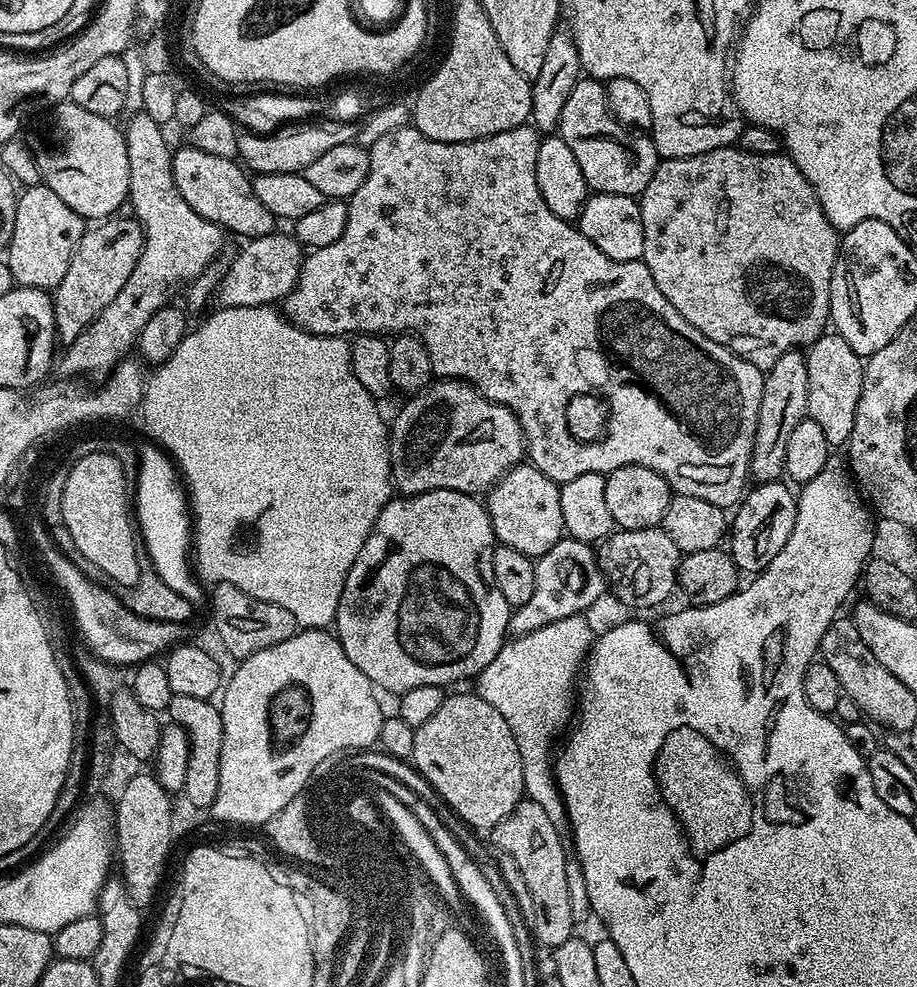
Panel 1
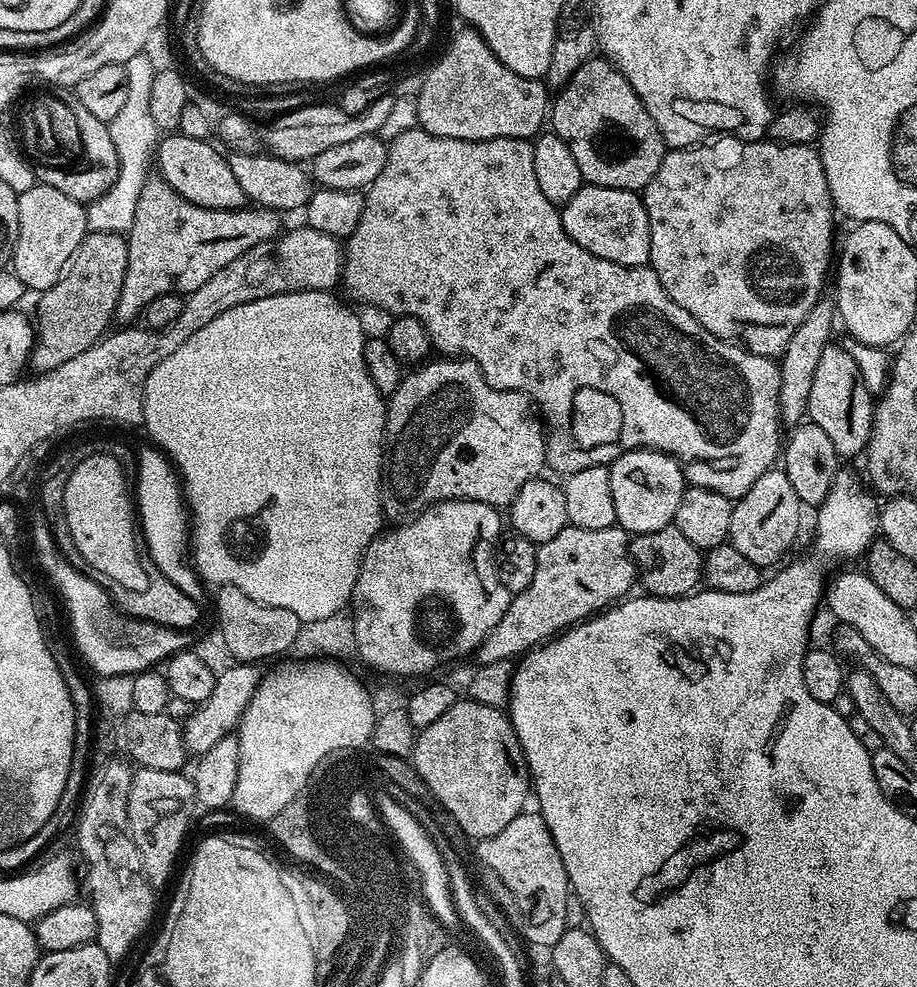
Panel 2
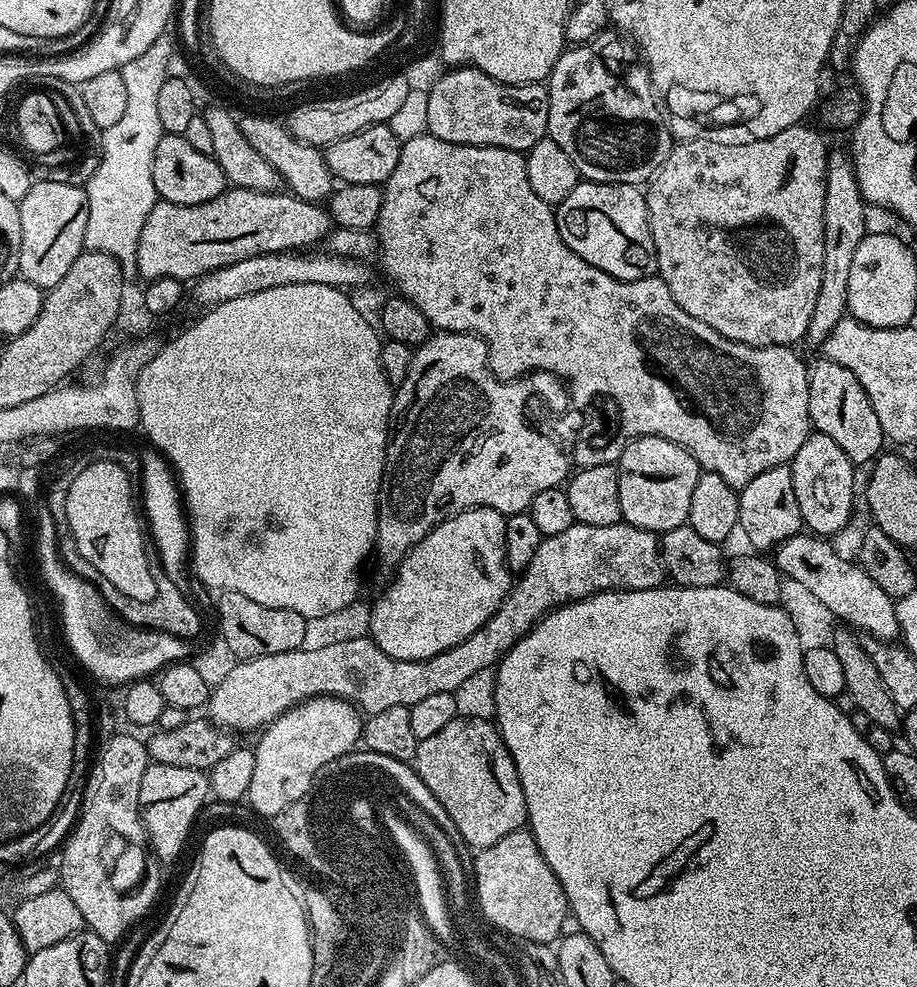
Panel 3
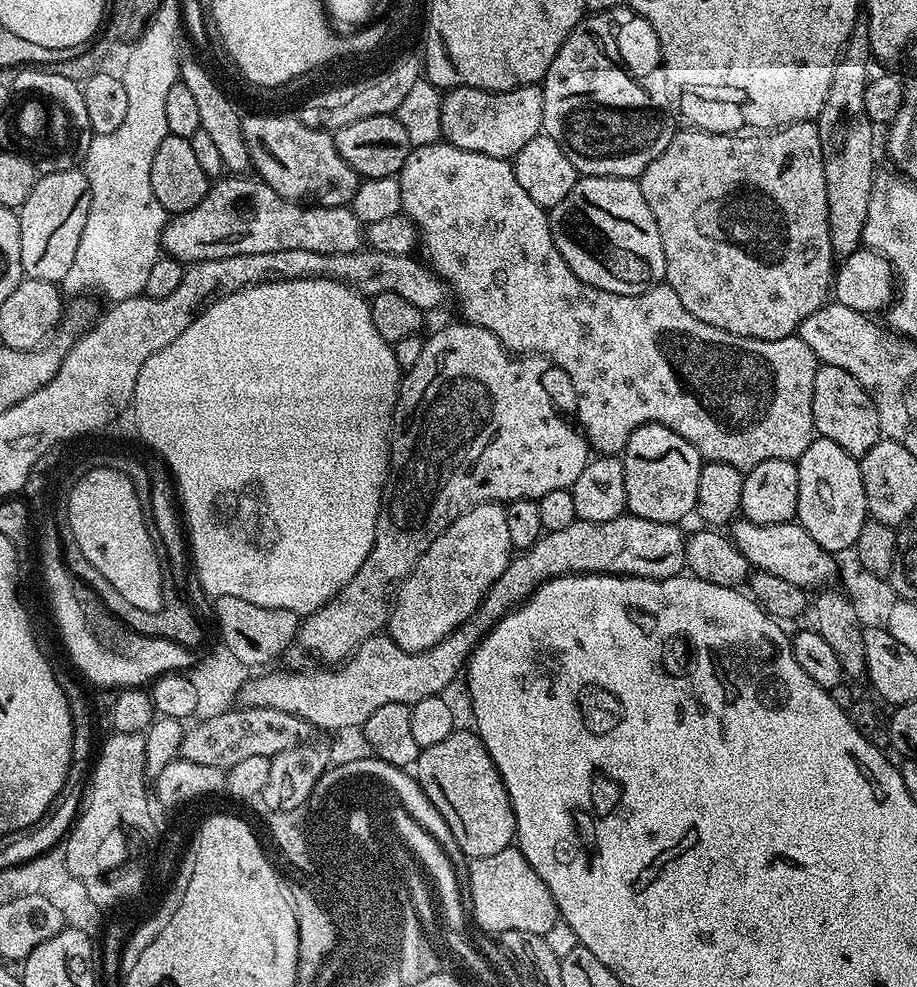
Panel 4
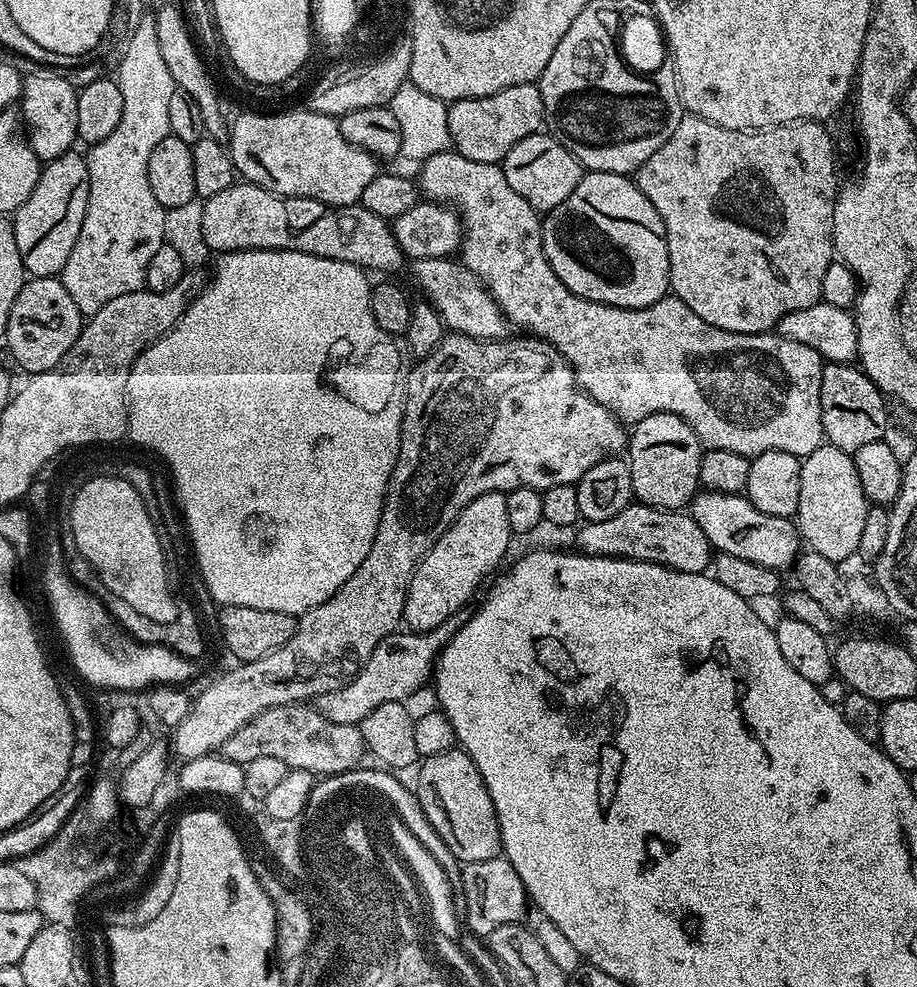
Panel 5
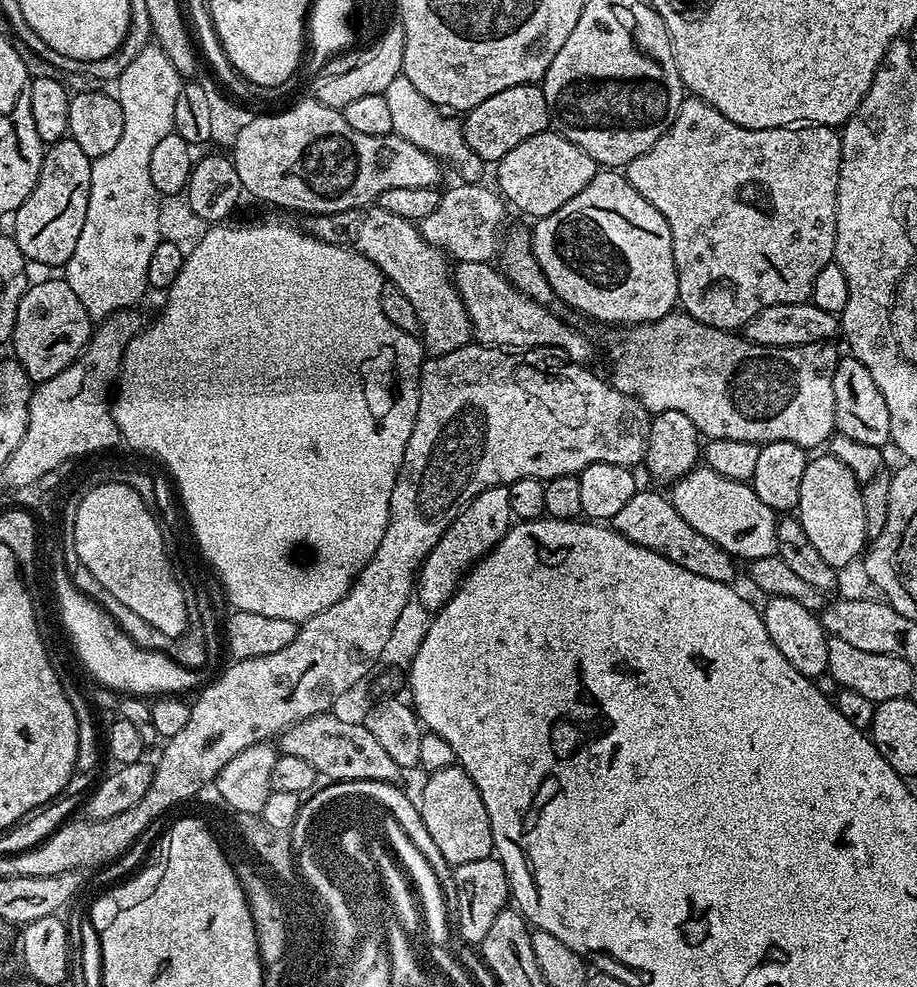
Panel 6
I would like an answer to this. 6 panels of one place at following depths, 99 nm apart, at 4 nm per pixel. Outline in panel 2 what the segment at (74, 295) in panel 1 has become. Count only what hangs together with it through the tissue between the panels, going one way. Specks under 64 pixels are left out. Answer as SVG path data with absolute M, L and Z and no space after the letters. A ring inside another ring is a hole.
M89 231L78 250L72 256L72 263L64 269L63 276L54 286L39 293L34 315L34 331L36 341L32 344L31 367L37 373L58 370L62 362L70 362L70 358L78 358L82 350L90 350L109 331L108 323L113 323L118 298L122 294L122 282L126 278L126 262L128 261L128 242L118 232Z

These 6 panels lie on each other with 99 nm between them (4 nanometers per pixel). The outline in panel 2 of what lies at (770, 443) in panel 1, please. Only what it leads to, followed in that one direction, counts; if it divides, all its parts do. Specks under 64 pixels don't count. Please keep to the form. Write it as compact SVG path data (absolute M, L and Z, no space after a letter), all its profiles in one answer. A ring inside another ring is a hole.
M822 298L802 318L798 330L790 334L790 342L786 342L784 351L779 357L780 366L780 419L785 425L795 426L805 419L810 398L810 386L814 382L814 374L818 367L818 361L822 359L822 350L826 350L828 344L833 343L832 327L837 327L838 313L835 299Z

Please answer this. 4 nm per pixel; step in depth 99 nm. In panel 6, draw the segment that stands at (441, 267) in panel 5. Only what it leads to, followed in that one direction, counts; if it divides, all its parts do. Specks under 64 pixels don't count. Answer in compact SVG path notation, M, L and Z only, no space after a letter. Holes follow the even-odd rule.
M459 262L455 265L452 280L456 284L458 294L462 298L462 306L466 306L466 314L472 323L472 335L479 343L493 348L505 350L517 350L516 348L561 348L568 355L571 363L581 366L589 363L592 356L592 348L588 340L580 332L575 332L568 324L563 324L549 307L532 300L526 294L522 294L504 277L499 267L492 268L491 263L482 262Z

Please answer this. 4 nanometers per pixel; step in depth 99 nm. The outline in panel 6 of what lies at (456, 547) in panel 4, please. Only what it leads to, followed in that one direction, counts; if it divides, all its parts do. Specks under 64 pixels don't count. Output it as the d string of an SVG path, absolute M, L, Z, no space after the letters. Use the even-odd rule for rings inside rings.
M503 484L482 490L462 508L450 526L438 538L434 550L425 558L414 580L414 596L428 610L438 610L456 592L468 569L492 551L508 532L514 517L510 510L510 494Z

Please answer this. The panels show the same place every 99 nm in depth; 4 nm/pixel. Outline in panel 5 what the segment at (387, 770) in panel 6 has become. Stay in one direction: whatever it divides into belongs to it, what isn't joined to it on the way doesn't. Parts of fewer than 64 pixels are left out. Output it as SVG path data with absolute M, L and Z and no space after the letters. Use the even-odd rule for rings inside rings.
M304 702L267 708L262 714L256 715L245 726L242 726L237 734L231 735L220 749L220 754L228 761L234 761L241 766L254 762L256 758L275 758L285 762L290 770L306 769L314 776L323 777L352 771L361 763L360 758L362 754L365 755L365 752L364 739L357 725L330 722L313 705Z

